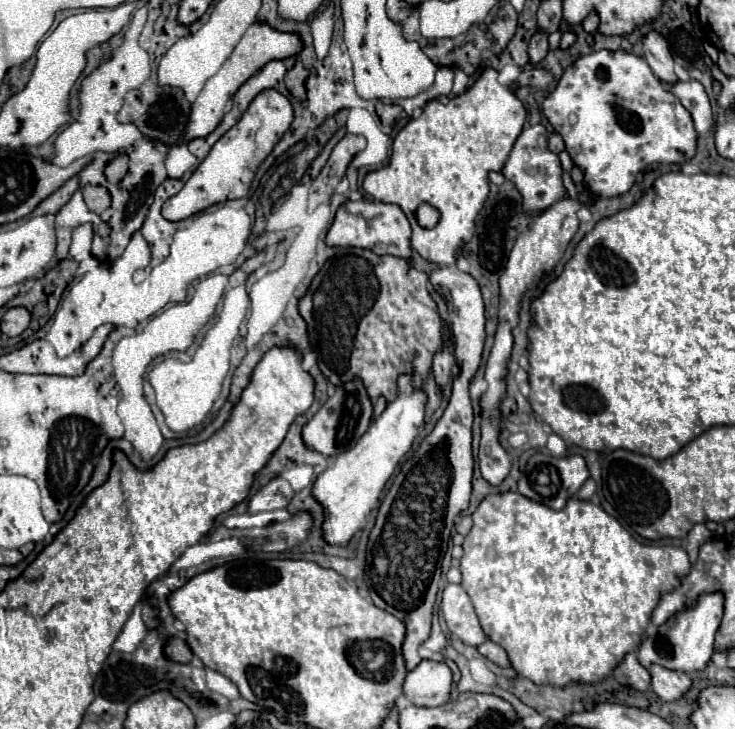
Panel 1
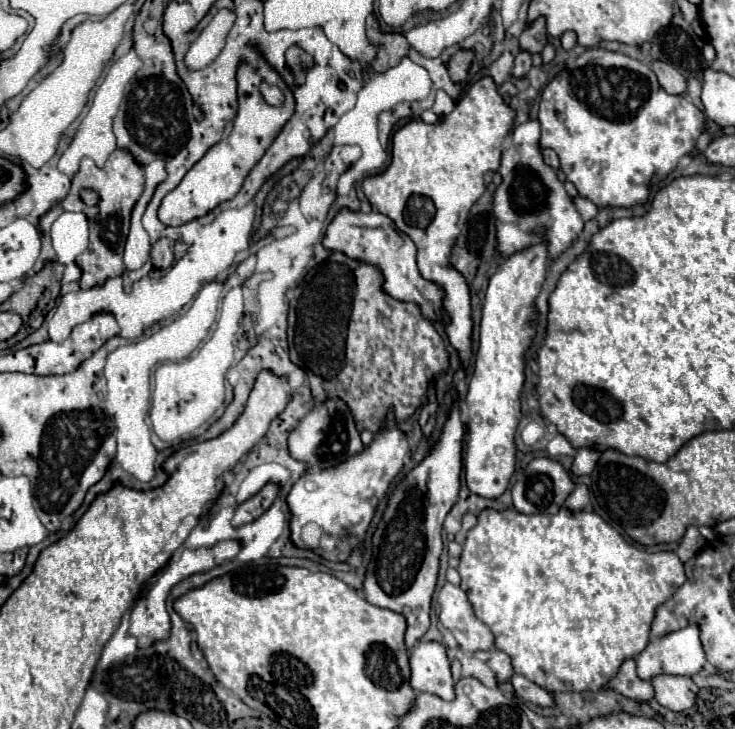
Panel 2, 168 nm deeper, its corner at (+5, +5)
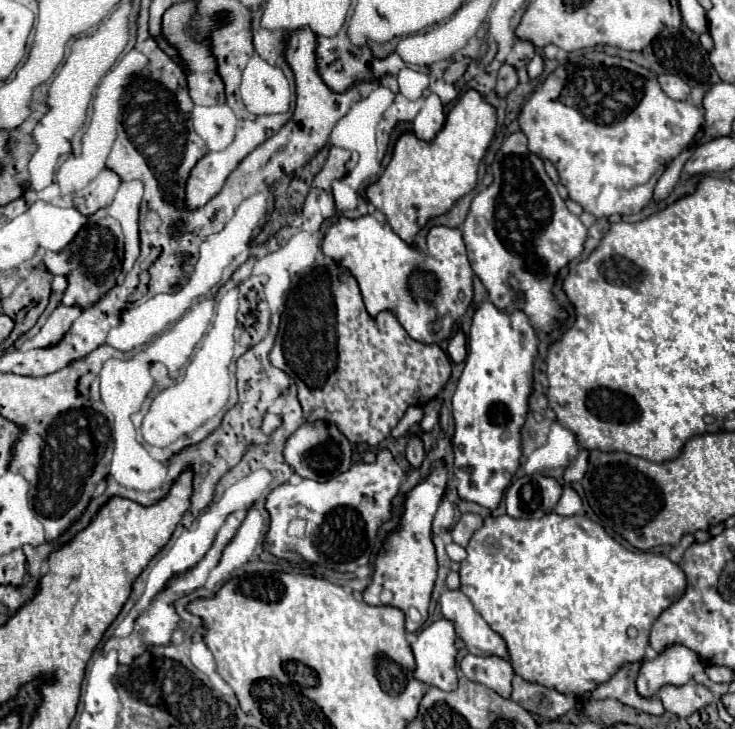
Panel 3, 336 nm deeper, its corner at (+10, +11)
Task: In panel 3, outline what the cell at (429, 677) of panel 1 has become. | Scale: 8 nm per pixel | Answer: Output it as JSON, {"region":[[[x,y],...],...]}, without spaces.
{"region":[[[442,618],[418,632],[412,652],[416,658],[414,678],[436,686],[440,690],[456,690],[458,670],[456,670],[456,630],[454,622]]]}

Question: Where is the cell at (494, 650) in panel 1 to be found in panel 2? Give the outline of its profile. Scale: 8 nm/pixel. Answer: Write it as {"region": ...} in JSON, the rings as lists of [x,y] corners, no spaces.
{"region":[[[491,648],[491,650],[479,650],[479,652],[475,652],[475,656],[479,660],[483,660],[495,672],[499,682],[505,682],[505,680],[509,680],[513,676],[511,658],[505,652],[501,652],[497,648]]]}

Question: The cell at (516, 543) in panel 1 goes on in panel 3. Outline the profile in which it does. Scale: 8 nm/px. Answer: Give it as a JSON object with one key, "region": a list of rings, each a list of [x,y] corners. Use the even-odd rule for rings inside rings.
{"region":[[[550,512],[548,516],[540,518],[540,520],[516,520],[510,518],[508,514],[492,518],[488,516],[484,520],[484,526],[480,530],[474,532],[470,544],[466,546],[468,558],[460,564],[460,590],[468,596],[468,600],[472,602],[472,606],[476,608],[476,612],[488,622],[488,626],[498,632],[510,652],[510,662],[512,668],[518,676],[522,676],[526,682],[536,682],[540,686],[546,688],[554,688],[562,694],[576,694],[582,696],[586,692],[592,692],[598,684],[608,682],[618,668],[622,668],[624,664],[630,662],[642,662],[644,654],[646,654],[646,646],[648,646],[648,636],[650,636],[650,628],[654,624],[654,620],[668,608],[672,606],[676,600],[680,600],[686,592],[686,576],[684,572],[672,564],[666,556],[662,554],[652,554],[652,552],[628,552],[622,544],[618,544],[614,538],[610,538],[604,528],[596,522],[592,522],[590,518],[576,514],[576,516],[560,516],[556,512]],[[634,626],[638,630],[636,638],[628,638],[626,630]]]}

